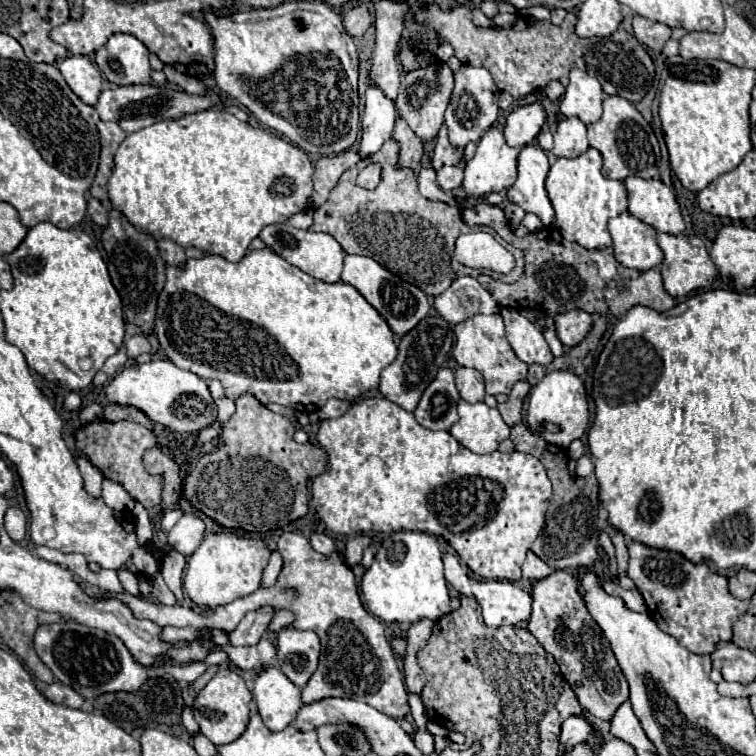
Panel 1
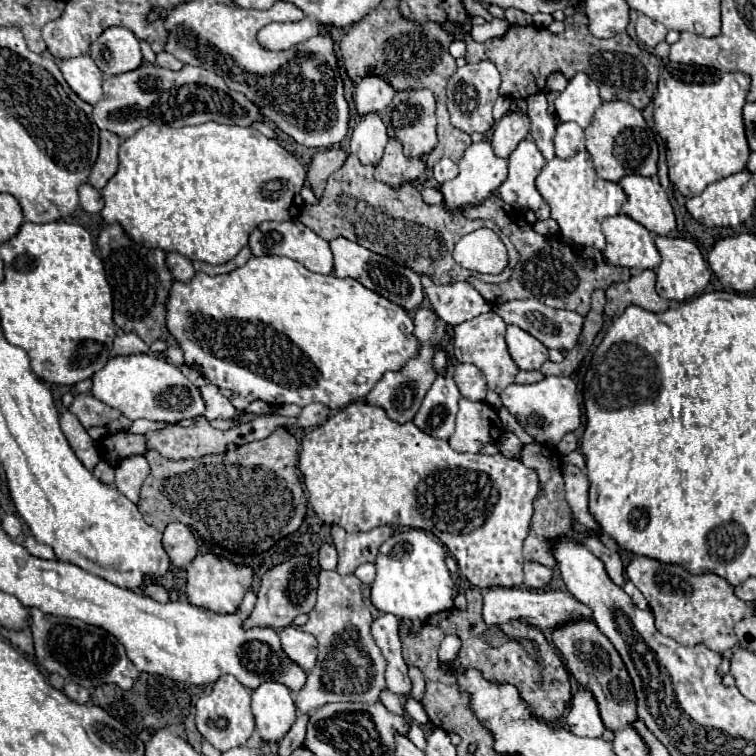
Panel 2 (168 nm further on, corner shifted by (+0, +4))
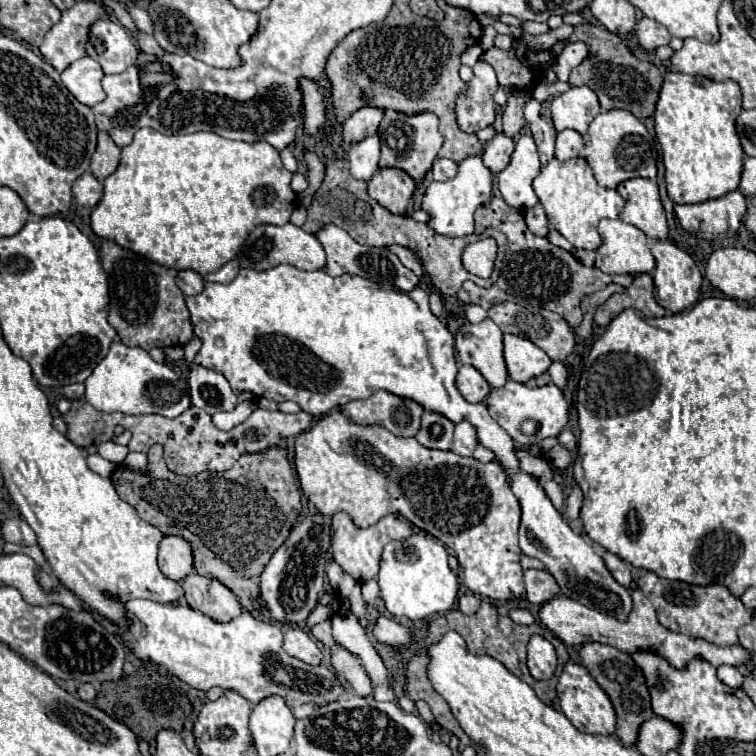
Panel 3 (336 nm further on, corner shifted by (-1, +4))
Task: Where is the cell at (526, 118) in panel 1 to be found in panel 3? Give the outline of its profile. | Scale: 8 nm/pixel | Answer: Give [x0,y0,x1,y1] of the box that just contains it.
[481,133,515,175]

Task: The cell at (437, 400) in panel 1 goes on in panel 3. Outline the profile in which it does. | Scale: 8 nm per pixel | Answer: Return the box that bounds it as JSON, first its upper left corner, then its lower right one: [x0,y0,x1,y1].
[415,411,453,451]

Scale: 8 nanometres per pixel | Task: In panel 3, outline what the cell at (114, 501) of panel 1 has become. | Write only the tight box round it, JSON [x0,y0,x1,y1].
[87,453,115,477]

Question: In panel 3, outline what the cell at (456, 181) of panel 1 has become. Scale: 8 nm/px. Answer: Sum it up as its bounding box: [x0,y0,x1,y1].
[431,159,457,181]

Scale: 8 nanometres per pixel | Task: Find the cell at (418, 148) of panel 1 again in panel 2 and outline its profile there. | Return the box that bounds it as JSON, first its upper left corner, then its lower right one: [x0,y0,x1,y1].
[374,137,426,185]

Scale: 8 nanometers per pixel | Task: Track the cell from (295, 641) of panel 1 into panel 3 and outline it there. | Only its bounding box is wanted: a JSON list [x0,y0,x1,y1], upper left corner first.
[283,627,321,665]

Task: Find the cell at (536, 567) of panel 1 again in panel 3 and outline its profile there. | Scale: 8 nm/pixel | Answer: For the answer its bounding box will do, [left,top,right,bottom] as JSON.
[525,569,559,605]

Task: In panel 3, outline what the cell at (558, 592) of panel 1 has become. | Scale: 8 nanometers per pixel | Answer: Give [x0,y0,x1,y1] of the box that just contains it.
[579,643,655,747]

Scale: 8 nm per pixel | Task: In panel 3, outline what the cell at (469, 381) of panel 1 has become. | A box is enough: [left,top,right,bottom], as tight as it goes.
[457,365,491,403]

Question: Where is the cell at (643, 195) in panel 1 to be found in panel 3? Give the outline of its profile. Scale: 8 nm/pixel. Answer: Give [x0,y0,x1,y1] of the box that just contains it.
[617,179,667,241]

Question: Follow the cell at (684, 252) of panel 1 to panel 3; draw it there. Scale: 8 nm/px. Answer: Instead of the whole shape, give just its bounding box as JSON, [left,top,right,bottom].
[651,241,701,313]

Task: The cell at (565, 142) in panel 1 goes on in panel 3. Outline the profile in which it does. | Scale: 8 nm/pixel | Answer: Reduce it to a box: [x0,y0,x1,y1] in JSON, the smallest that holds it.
[555,129,583,161]

